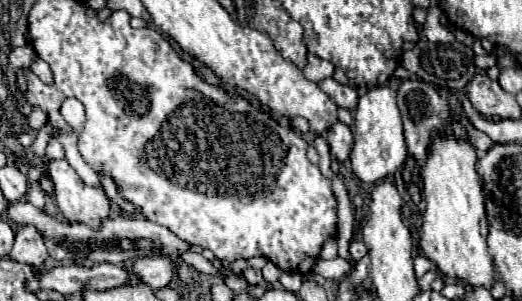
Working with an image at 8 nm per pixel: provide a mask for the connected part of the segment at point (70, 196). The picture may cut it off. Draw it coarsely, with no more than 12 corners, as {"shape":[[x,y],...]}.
{"shape":[[65,159],[49,179],[67,221],[99,227],[109,215],[101,187],[89,187]]}

